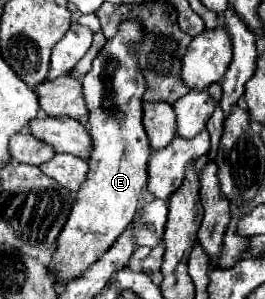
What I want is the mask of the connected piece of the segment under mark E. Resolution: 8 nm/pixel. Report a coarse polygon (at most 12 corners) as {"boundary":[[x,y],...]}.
{"boundary":[[138,20],[84,76],[90,172],[50,272],[78,278],[148,184]]}

